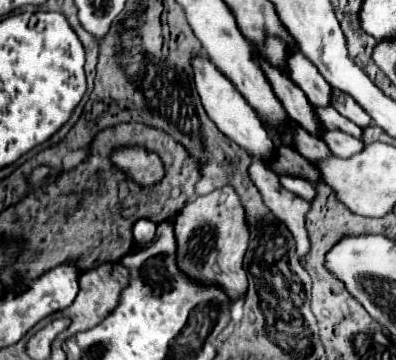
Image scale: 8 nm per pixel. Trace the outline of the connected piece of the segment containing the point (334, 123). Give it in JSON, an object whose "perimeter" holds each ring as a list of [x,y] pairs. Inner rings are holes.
{"perimeter":[[[332,106],[328,108],[316,108],[316,116],[320,118],[320,122],[326,126],[326,118],[328,118],[328,126],[326,130],[342,130],[350,136],[356,136],[356,138],[362,138],[362,128],[356,126],[354,122],[350,122],[348,118],[342,118],[342,114],[338,114]],[[326,116],[326,118],[322,118]]]}

